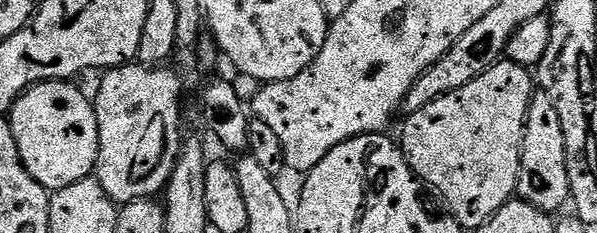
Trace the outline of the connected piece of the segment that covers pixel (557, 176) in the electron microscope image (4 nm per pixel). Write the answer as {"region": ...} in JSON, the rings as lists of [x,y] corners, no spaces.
{"region":[[[543,90],[533,91],[524,127],[524,145],[520,155],[520,181],[516,196],[527,204],[556,214],[570,200],[570,178],[566,160],[566,134],[562,134],[562,118],[558,118],[556,100]]]}

